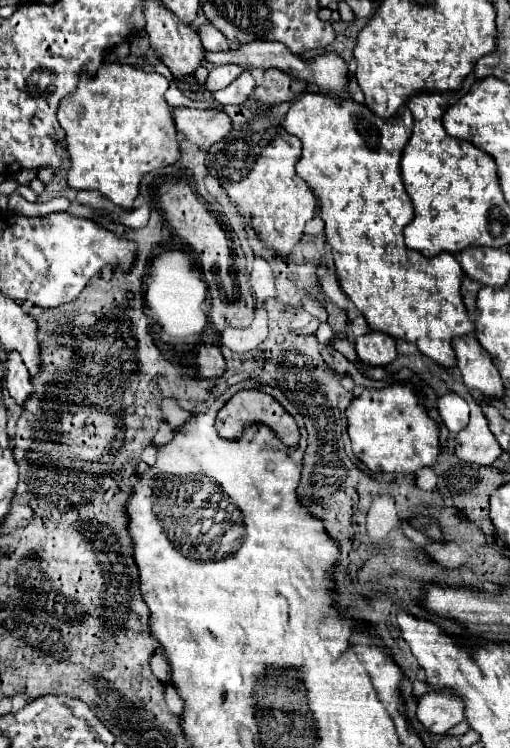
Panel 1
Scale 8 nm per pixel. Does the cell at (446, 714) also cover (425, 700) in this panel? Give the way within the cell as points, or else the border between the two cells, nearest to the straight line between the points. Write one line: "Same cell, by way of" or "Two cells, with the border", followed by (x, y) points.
Same cell, by way of (433, 714)

